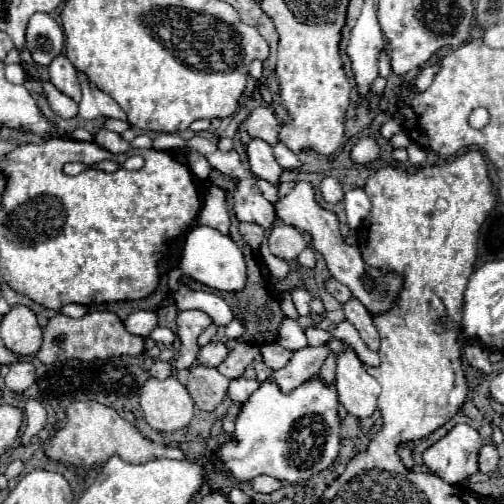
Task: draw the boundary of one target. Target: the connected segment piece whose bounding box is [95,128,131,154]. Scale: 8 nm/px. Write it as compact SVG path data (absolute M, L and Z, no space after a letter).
M99 130L99 134L95 136L95 142L101 146L101 148L105 148L105 150L109 150L109 152L113 152L113 154L121 154L121 152L127 152L129 148L131 148L131 144L129 142L125 142L119 134L115 134L115 132L109 132L109 130Z

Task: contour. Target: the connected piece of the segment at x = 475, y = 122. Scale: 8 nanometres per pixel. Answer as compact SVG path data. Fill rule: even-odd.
M475 108L471 112L471 116L469 116L469 126L475 128L475 130L481 130L481 128L485 128L489 124L489 120L491 120L491 116L489 116L489 112L485 108Z

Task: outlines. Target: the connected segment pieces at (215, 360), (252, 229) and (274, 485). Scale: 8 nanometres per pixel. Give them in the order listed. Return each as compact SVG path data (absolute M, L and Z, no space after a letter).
M209 342L207 346L199 348L197 354L197 364L201 366L219 366L223 362L223 358L227 356L227 346L223 342Z
M241 224L239 230L241 230L241 236L245 238L245 242L247 242L253 250L257 250L257 248L261 246L261 242L263 242L263 238L265 238L265 230L259 228L259 224Z
M257 476L251 482L251 486L253 486L253 492L261 492L261 494L271 494L271 492L275 492L275 490L281 488L279 480L271 480L269 476Z

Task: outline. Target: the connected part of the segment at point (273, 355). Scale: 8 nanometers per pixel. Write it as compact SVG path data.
M279 342L263 344L263 346L261 346L261 354L263 354L263 362L265 362L271 370L283 368L283 366L289 362L289 358L291 358L291 352L285 350Z

